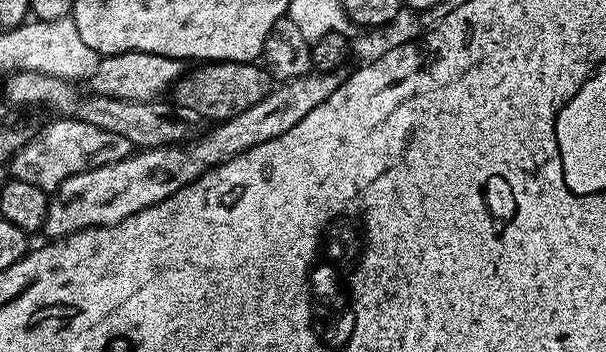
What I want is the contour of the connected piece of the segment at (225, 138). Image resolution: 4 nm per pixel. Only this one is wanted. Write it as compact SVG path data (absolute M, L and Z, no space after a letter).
M330 71L300 75L297 79L273 86L268 95L262 97L258 105L250 105L246 113L238 113L232 119L217 122L213 126L216 128L209 135L202 136L197 143L140 149L128 154L122 161L91 167L89 171L66 177L66 181L59 183L51 192L43 234L46 233L50 239L62 239L76 231L121 223L126 221L126 217L150 205L158 205L158 201L166 201L166 197L178 193L178 189L192 183L208 168L216 167L246 149L254 149L254 145L262 145L262 141L282 137L282 133L294 129L294 125L298 125L298 121L302 121L310 109L318 109L318 105L322 105L330 93L340 87L341 82L341 76Z

